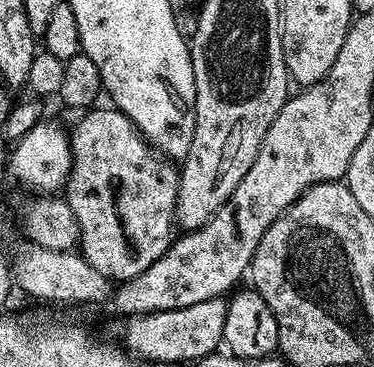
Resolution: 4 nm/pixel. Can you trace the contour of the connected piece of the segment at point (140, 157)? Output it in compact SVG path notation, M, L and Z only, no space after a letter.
M90 108L81 116L82 119L75 124L74 130L69 131L70 148L71 148L71 168L70 174L66 177L66 185L64 187L64 199L71 206L72 215L76 218L76 224L79 225L78 246L84 261L92 264L92 268L96 268L96 272L100 272L106 279L125 280L135 278L140 272L144 272L161 256L162 253L170 246L176 237L176 219L174 217L174 208L176 202L176 192L178 191L178 172L179 167L173 161L167 160L163 155L157 153L153 146L146 141L146 137L134 127L132 120L128 120L128 116L124 116L124 112L113 108L107 110L96 110Z

